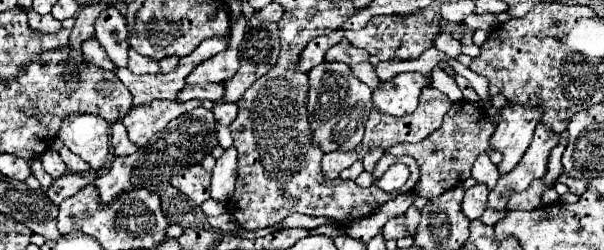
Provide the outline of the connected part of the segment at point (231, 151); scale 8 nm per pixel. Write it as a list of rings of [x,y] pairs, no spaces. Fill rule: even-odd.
[[[226,148],[212,170],[212,198],[226,202],[236,184],[236,148]]]

